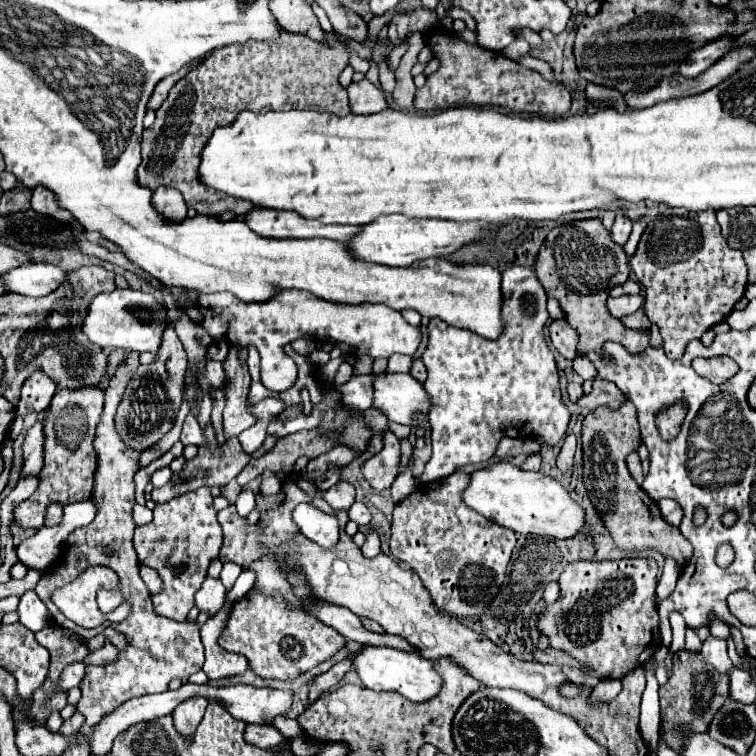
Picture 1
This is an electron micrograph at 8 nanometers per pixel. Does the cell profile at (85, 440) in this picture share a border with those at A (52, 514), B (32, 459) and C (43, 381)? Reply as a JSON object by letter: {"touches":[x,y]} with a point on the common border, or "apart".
{"A":{"touches":[46,508]},"B":{"touches":[44,446]},"C":{"touches":[52,396]}}

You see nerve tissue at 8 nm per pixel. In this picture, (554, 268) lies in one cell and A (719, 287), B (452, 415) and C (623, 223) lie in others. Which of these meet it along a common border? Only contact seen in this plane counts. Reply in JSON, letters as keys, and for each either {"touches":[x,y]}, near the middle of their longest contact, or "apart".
{"A":{"touches":[628,264]},"B":{"touches":[539,282]},"C":{"touches":[614,240]}}

